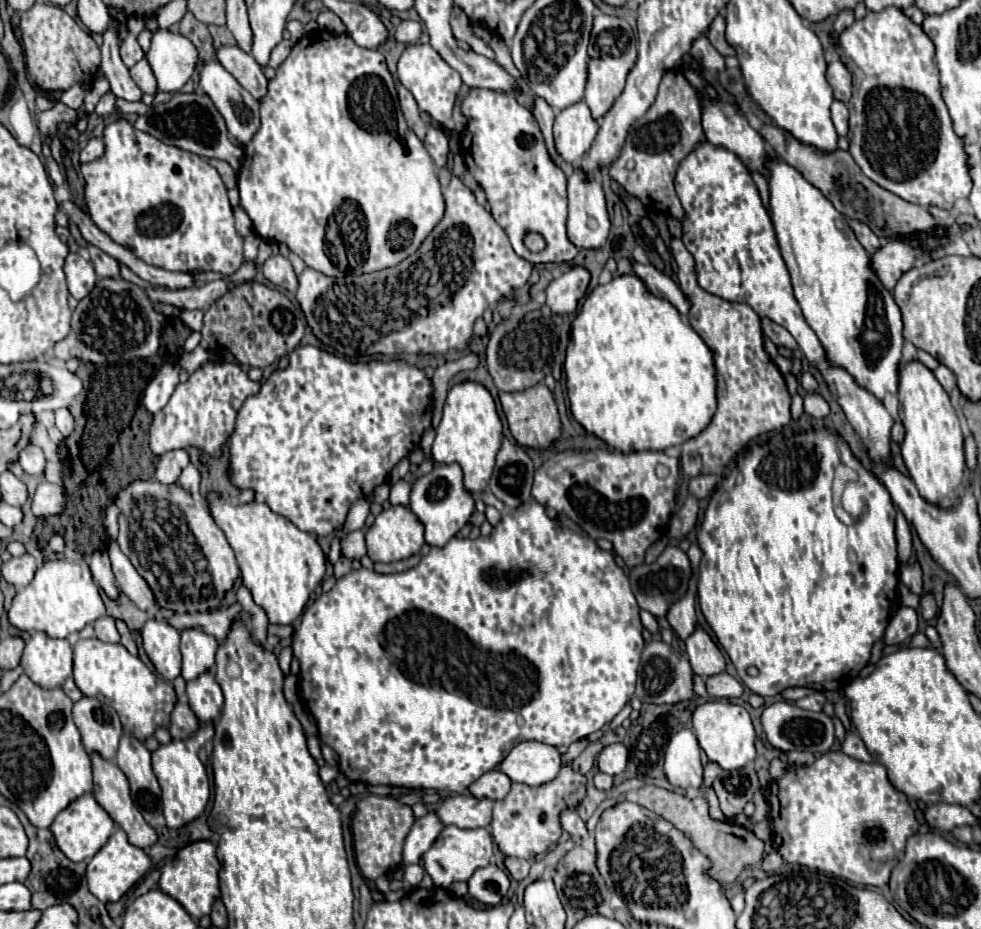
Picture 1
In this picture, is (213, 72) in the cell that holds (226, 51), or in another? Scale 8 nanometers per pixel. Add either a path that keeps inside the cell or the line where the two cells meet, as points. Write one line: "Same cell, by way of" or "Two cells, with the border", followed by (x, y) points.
Two cells, with the border (215, 58), (254, 99), (258, 100)

